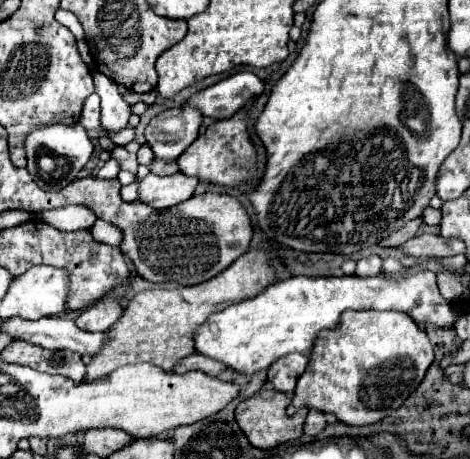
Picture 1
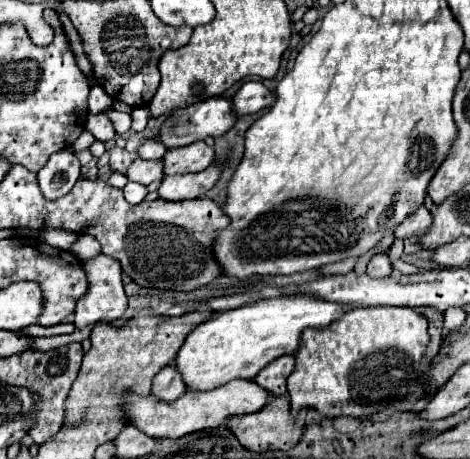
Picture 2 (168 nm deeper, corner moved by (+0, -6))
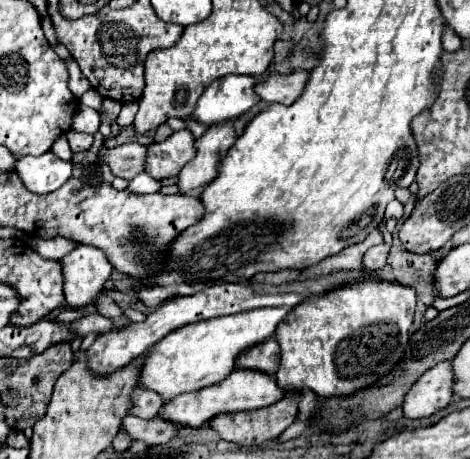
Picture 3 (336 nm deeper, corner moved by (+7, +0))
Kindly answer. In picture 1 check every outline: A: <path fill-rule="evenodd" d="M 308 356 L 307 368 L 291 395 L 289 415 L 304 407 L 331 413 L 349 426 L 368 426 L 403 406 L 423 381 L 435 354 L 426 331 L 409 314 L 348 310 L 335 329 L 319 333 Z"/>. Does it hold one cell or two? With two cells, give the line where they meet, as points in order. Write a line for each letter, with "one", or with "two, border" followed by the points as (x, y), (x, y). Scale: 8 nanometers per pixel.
A: one

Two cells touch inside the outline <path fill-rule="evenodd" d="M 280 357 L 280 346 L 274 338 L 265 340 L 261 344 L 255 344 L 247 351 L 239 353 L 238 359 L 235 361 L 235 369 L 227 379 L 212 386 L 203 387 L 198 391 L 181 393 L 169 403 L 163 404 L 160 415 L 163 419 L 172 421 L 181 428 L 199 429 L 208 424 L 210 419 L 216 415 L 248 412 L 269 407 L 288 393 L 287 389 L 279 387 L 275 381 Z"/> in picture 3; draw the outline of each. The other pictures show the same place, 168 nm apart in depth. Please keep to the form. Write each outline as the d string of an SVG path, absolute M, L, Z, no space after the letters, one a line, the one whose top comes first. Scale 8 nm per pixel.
M271 338L239 353L235 368L275 376L276 370L279 369L280 357L280 346L274 338Z
M235 368L224 381L203 387L203 389L198 391L181 393L169 403L163 404L160 415L163 419L172 421L176 426L181 426L181 428L199 429L208 424L210 419L216 417L216 415L248 412L262 409L262 407L269 407L269 405L280 401L287 393L287 389L277 385L275 376L267 376L263 372Z

